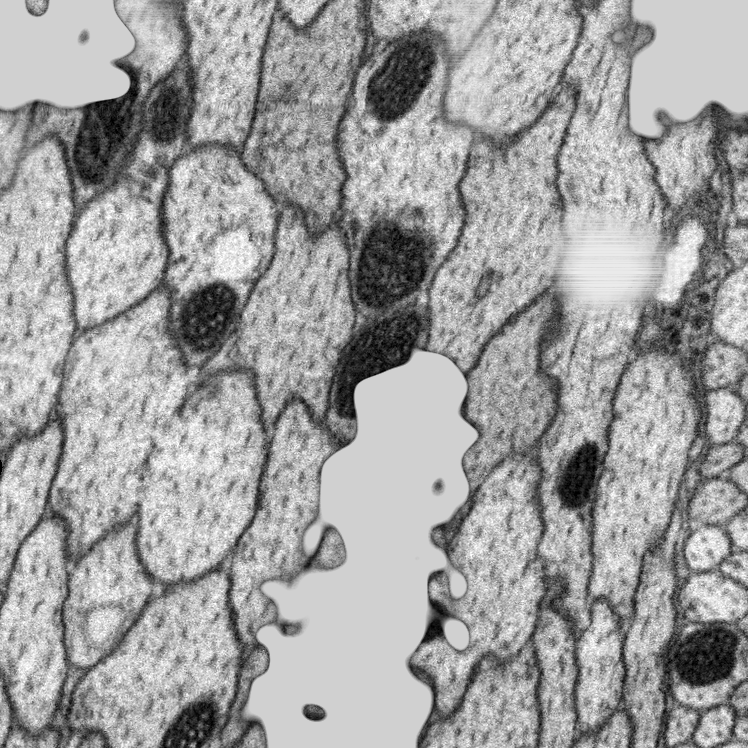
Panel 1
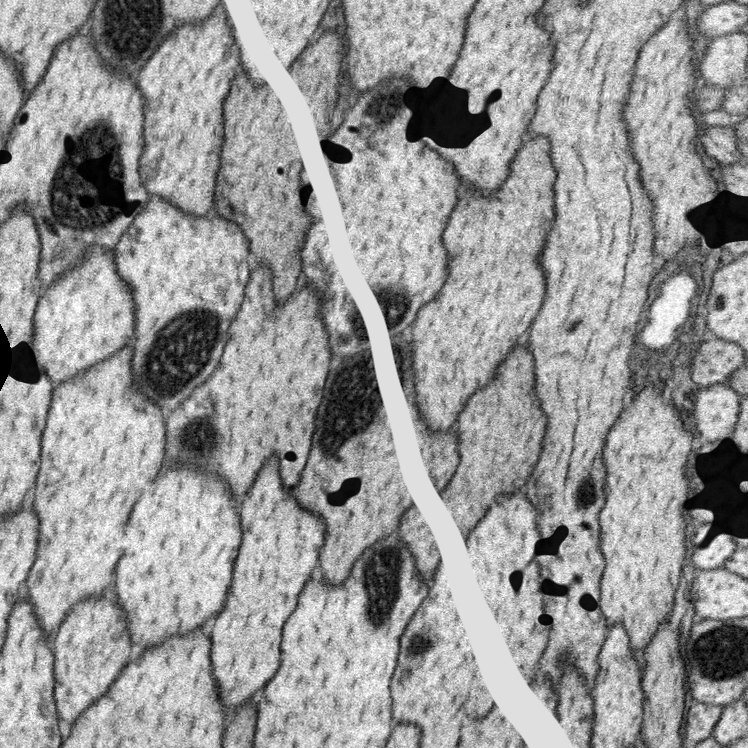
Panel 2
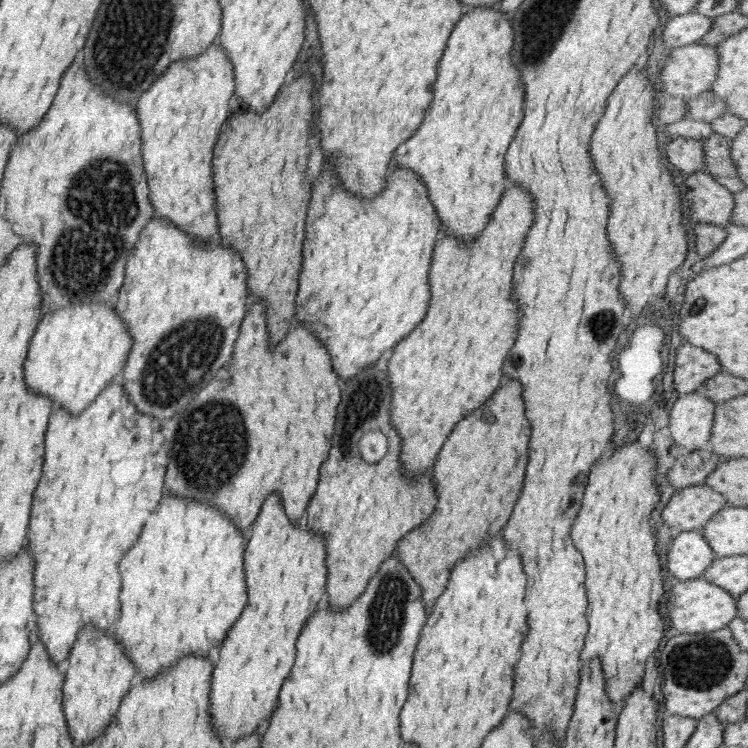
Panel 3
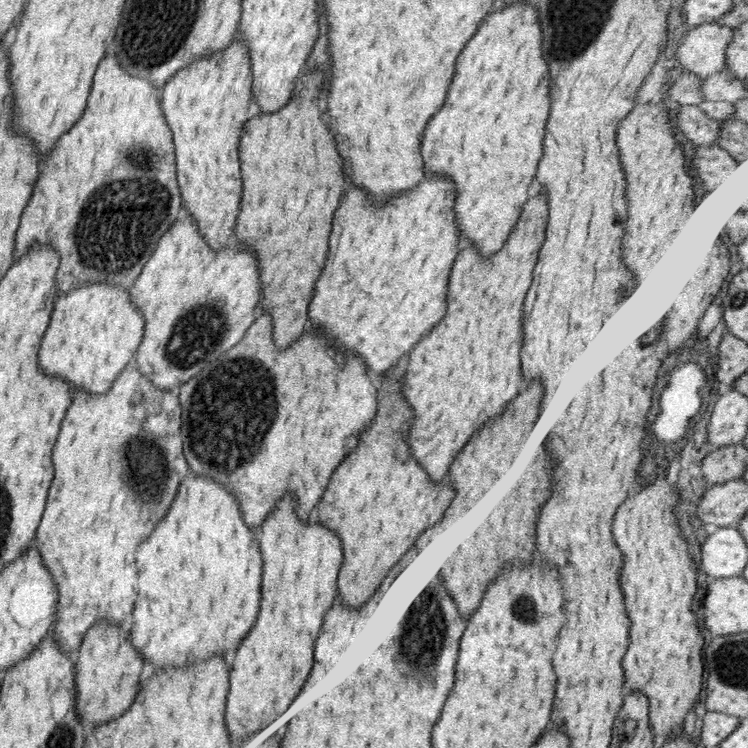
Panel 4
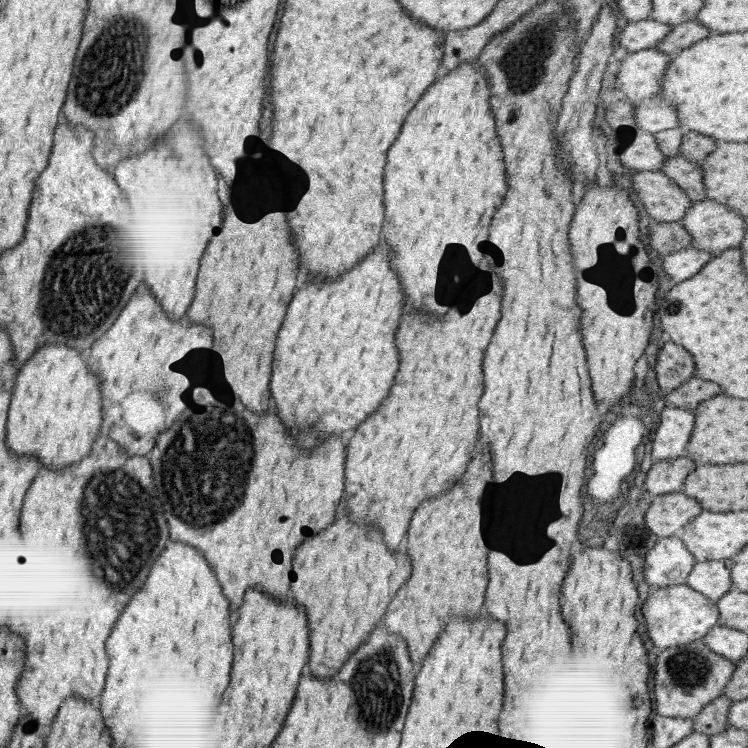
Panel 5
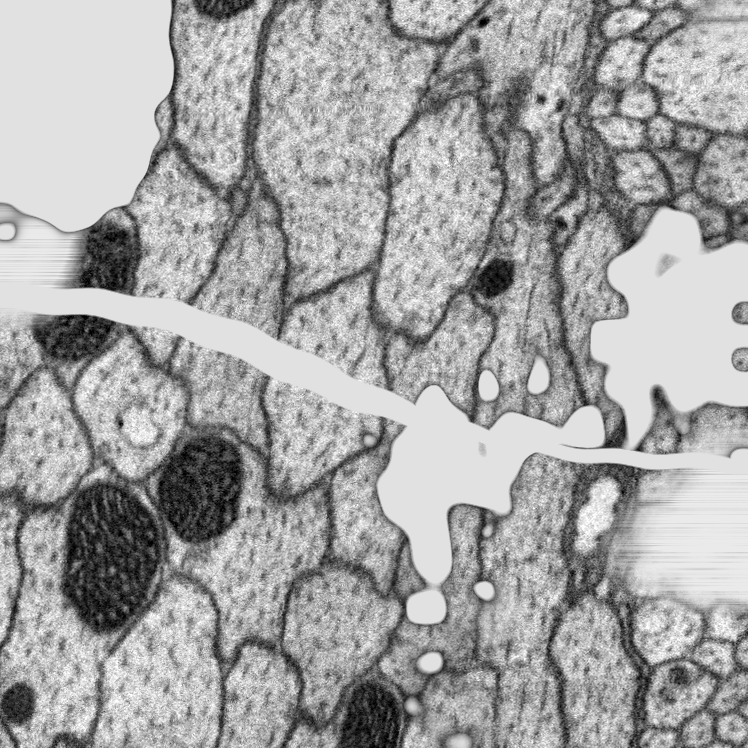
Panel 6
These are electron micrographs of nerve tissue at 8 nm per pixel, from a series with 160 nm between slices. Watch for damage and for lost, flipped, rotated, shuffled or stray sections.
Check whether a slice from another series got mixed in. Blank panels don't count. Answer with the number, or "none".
none

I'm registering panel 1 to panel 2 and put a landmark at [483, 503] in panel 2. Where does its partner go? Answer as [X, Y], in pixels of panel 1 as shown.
[474, 497]

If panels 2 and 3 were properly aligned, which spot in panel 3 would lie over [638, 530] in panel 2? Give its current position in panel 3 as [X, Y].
[627, 535]

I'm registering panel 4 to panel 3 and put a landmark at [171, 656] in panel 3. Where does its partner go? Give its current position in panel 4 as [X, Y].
[195, 617]

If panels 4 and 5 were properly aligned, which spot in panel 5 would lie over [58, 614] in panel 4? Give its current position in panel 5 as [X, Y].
[38, 660]

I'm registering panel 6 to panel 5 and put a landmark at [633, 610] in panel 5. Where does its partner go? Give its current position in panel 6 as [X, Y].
[631, 619]

